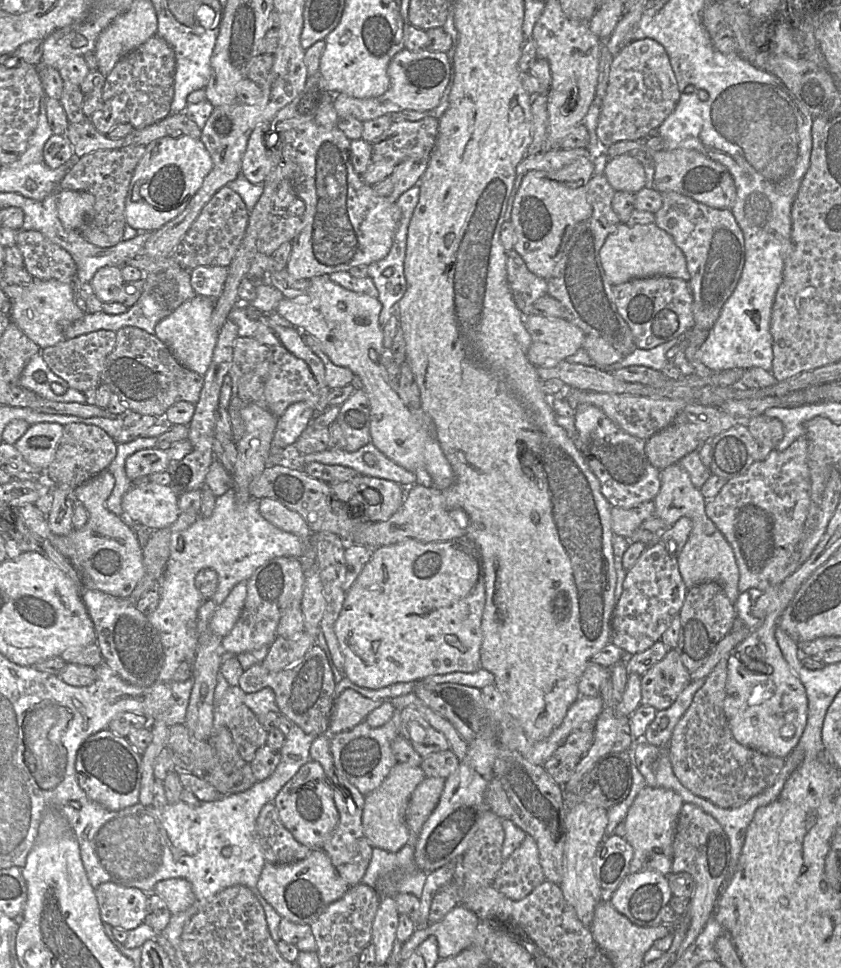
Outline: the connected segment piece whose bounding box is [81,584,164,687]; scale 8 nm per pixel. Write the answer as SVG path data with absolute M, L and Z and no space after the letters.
M82 584L81 599L96 631L96 642L103 661L129 684L149 687L158 678L164 663L164 651L159 633L136 605Z

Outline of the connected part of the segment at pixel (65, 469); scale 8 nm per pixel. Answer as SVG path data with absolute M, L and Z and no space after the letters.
M81 422L69 423L63 426L55 457L43 475L54 483L68 484L75 489L92 476L106 470L116 454L116 442L98 426Z

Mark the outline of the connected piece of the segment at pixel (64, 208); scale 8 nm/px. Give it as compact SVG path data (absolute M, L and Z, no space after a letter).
M59 190L56 208L62 225L68 230L78 230L94 208L95 197L85 191Z

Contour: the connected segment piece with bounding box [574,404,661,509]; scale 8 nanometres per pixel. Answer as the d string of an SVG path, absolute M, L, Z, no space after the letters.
M579 405L575 409L574 419L578 433L577 447L598 478L602 494L611 506L630 509L654 500L661 486L661 471L646 456L646 440L624 432L593 405Z

